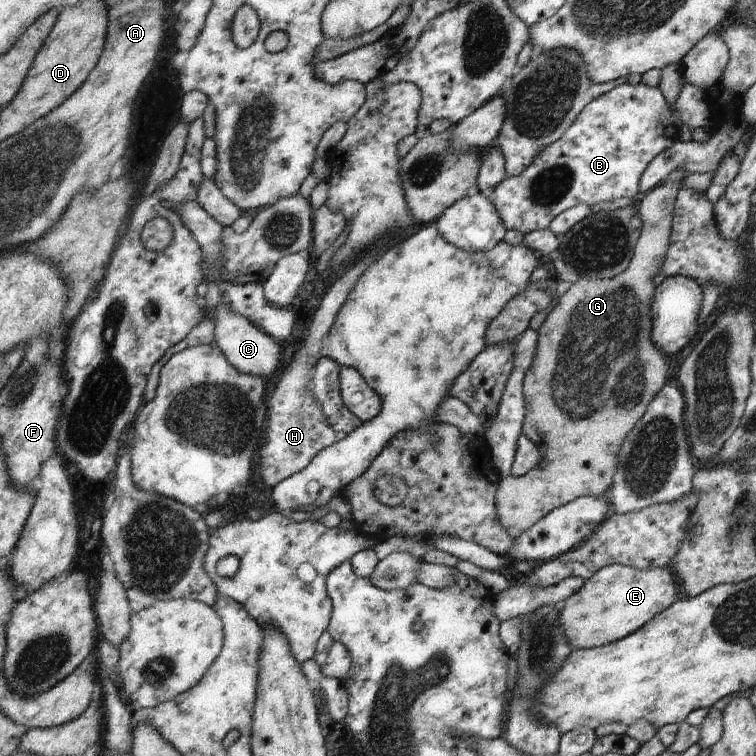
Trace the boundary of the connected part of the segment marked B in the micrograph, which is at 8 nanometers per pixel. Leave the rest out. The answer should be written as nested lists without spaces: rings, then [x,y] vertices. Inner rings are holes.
[[[624,83],[589,102],[562,138],[541,150],[522,174],[497,184],[492,204],[506,230],[527,235],[548,229],[553,218],[577,204],[590,207],[634,198],[644,169],[678,138],[674,114],[660,87]]]

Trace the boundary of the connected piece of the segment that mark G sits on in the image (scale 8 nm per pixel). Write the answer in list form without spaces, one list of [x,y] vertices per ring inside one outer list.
[[[674,170],[660,186],[649,190],[640,201],[639,214],[643,223],[628,268],[611,279],[576,281],[537,330],[536,354],[522,386],[526,410],[522,434],[536,444],[540,462],[524,476],[510,474],[501,478],[495,494],[498,520],[514,539],[555,508],[580,497],[607,495],[616,474],[618,451],[624,438],[644,416],[649,402],[672,380],[668,357],[660,352],[660,348],[650,338],[650,308],[655,290],[652,278],[660,274],[670,246],[674,205],[686,175],[684,170]]]

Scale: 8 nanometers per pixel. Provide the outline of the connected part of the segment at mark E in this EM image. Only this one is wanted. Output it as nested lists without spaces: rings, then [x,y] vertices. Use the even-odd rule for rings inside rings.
[[[619,564],[604,566],[584,581],[580,590],[576,590],[572,596],[566,598],[564,607],[561,606],[562,608],[558,610],[558,624],[566,636],[566,642],[573,649],[591,649],[616,642],[636,632],[646,622],[652,620],[654,616],[678,600],[680,586],[676,585],[676,580],[671,572],[672,569],[669,567],[636,570],[636,568],[620,566]]]

